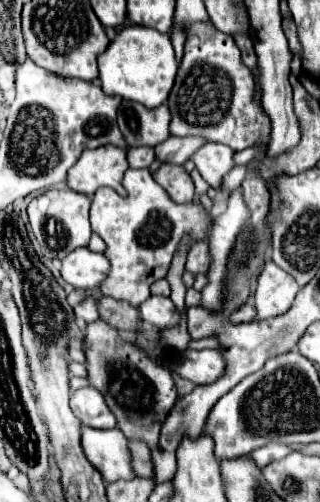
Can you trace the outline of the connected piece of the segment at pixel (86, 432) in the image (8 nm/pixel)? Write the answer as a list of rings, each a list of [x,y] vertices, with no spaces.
[[[80,428],[82,450],[88,462],[102,474],[106,482],[116,482],[120,478],[130,480],[134,476],[130,466],[130,450],[126,450],[126,436],[122,430],[96,430]]]

